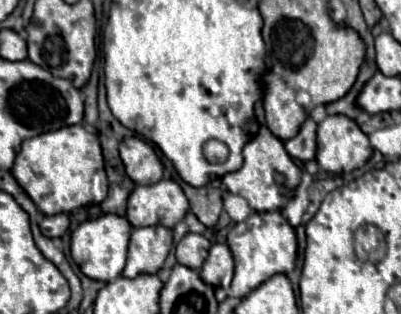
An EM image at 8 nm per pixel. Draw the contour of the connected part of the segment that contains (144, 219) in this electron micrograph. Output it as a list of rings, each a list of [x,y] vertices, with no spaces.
[[[161,179],[153,185],[137,185],[129,195],[127,219],[133,227],[165,225],[173,229],[189,211],[189,201],[173,179]]]

